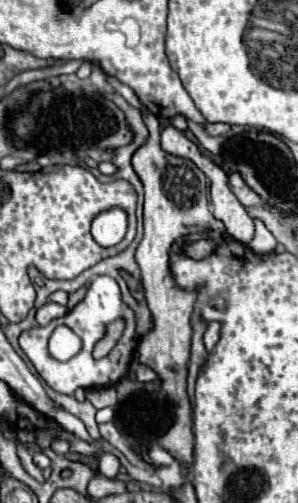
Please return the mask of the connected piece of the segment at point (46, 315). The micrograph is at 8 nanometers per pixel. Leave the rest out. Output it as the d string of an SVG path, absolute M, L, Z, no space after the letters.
M49 301L49 303L45 303L43 307L37 309L35 319L37 319L37 325L47 325L49 321L53 321L53 319L57 319L57 317L63 317L65 313L67 313L67 307Z

